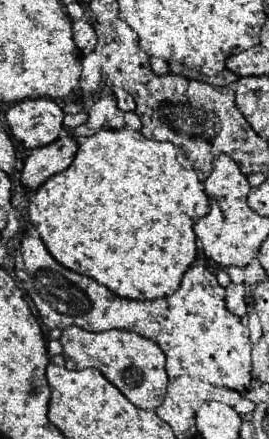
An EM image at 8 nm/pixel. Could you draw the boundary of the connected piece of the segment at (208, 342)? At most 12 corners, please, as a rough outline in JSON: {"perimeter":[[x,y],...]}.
{"perimeter":[[25,237],[45,327],[131,329],[169,377],[251,385],[251,341],[202,254],[175,293],[117,297]]}

